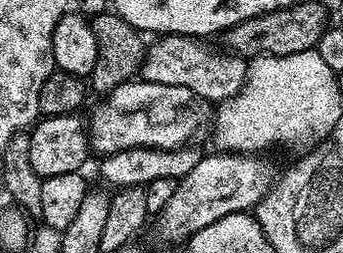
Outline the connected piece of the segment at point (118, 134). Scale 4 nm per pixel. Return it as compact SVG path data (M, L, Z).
M141 78L128 80L101 97L88 120L88 143L103 157L129 148L173 150L185 145L202 124L204 101L185 86L161 85Z

